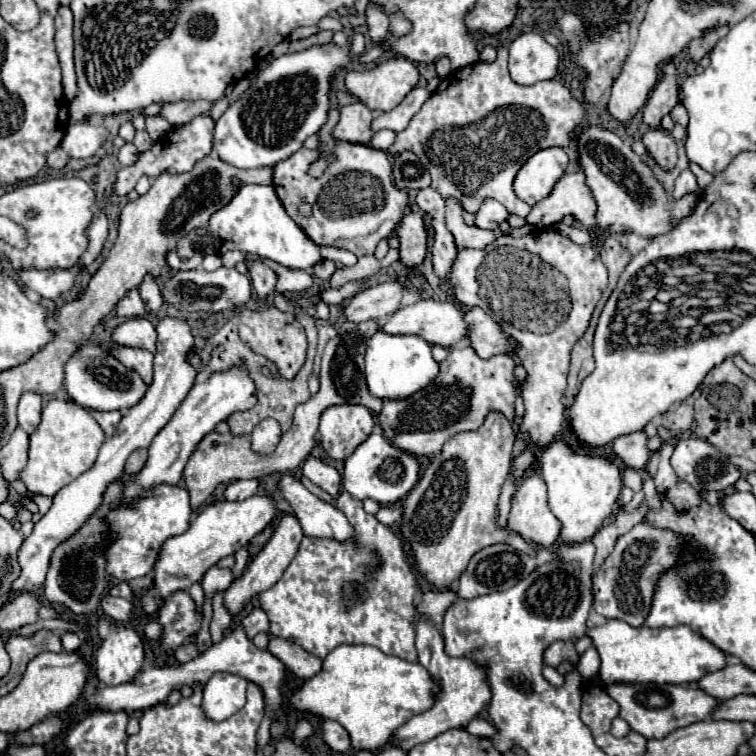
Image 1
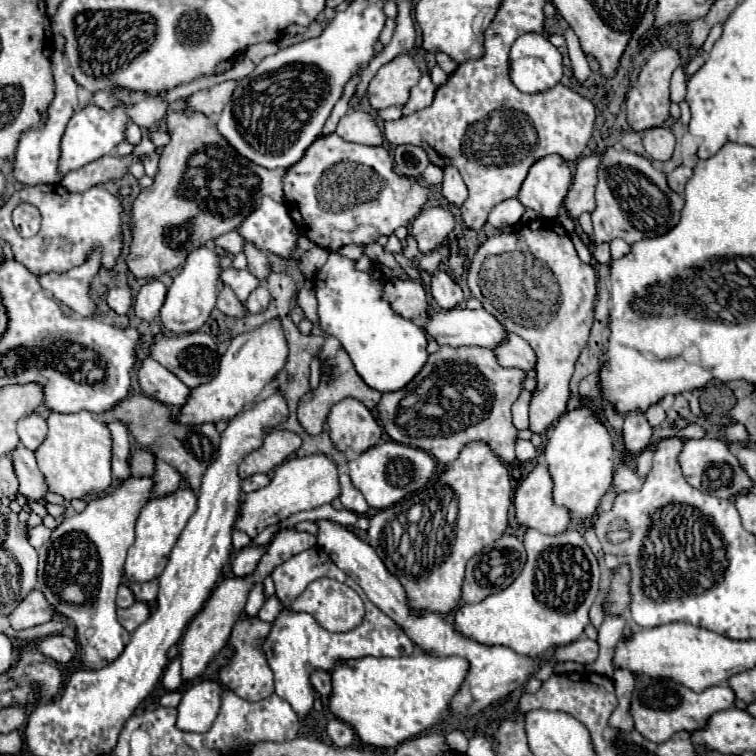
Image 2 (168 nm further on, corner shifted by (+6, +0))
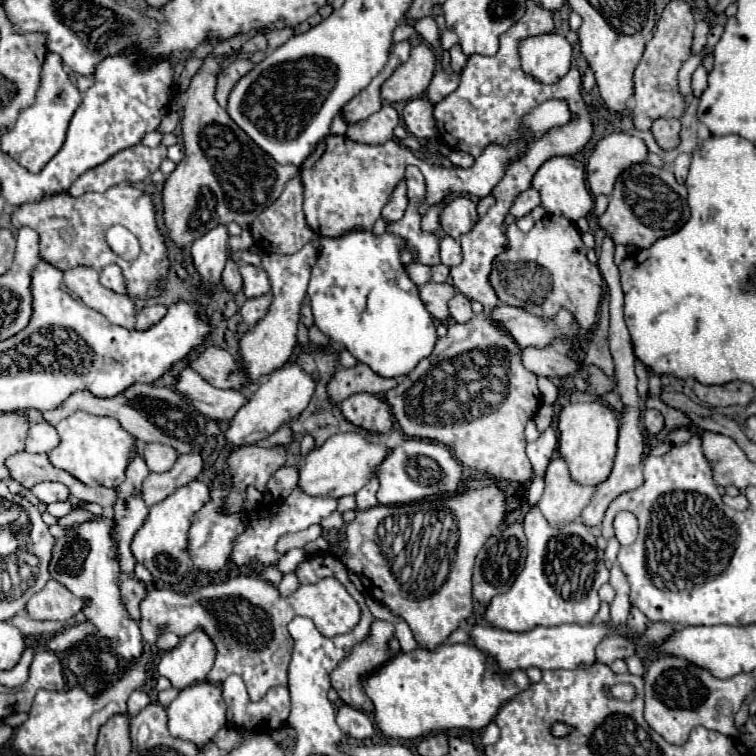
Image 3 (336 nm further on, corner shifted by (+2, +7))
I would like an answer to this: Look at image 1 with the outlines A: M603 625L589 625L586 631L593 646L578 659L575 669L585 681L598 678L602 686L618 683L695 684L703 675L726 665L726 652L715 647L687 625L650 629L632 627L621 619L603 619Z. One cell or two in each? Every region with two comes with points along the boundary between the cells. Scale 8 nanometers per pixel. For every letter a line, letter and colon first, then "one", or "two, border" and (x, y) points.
A: two, border (594, 645), (595, 652), (599, 658), (598, 677)

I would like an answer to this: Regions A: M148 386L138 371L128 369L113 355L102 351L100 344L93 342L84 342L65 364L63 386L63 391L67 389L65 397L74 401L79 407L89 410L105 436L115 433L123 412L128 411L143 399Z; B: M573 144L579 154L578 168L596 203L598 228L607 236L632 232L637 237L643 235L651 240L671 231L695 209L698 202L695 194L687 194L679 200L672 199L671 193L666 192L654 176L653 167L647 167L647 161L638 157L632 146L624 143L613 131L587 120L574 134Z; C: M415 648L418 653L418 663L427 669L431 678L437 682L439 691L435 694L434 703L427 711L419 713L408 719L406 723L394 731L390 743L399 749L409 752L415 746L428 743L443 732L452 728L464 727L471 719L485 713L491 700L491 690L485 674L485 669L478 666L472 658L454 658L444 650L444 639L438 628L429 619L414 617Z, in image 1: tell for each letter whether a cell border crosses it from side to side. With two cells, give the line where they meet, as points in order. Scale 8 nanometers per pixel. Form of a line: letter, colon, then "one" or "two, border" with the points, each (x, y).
A: two, border (89, 410), (116, 409), (122, 412)
B: one
C: one

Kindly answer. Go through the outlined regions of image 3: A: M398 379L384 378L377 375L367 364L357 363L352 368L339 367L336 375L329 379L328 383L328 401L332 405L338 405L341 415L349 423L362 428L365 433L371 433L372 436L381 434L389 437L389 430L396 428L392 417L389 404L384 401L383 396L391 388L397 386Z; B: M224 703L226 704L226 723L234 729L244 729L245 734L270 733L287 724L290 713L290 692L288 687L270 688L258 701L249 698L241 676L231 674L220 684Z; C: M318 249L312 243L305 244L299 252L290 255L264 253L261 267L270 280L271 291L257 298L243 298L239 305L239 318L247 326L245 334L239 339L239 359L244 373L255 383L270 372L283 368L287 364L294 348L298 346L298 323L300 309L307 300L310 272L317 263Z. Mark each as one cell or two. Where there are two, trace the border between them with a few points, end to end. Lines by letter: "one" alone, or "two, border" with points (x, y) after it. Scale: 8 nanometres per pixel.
A: two, border (382, 397), (367, 391), (361, 391), (349, 395), (338, 405)
B: one
C: two, border (271, 291), (272, 299), (268, 310), (253, 325), (247, 327)

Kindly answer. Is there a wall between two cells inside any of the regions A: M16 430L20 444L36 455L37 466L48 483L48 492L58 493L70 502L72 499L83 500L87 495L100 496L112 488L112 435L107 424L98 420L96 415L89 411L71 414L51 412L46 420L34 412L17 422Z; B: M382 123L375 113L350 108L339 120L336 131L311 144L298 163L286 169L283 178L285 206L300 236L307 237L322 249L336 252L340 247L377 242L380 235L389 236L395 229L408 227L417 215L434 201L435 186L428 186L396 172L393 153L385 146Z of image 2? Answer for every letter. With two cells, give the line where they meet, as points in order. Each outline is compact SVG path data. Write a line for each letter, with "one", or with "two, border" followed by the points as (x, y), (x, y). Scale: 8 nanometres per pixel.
A: two, border (46, 420), (46, 437), (33, 451)
B: two, border (333, 132), (349, 141), (373, 146), (384, 146)

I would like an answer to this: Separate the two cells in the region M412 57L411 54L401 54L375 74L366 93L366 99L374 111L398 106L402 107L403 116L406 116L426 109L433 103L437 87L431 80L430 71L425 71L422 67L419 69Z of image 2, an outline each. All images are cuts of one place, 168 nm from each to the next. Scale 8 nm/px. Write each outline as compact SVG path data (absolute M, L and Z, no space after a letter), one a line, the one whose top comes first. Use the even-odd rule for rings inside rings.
M401 54L393 61L381 67L368 85L366 99L374 111L388 109L391 106L402 107L407 103L412 87L421 80L423 69L415 65L411 54Z
M423 70L421 80L410 91L409 99L402 106L403 116L412 115L421 109L426 109L434 101L437 91L436 85L430 77L430 71Z

